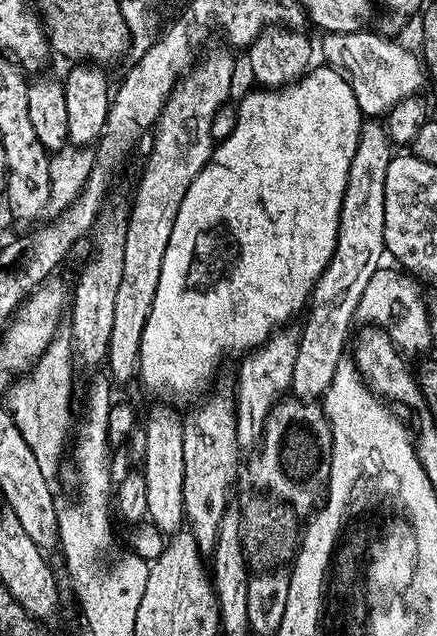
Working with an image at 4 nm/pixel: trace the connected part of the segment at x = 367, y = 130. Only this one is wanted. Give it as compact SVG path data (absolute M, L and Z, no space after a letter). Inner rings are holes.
M367 119L359 132L357 151L353 151L353 161L349 163L349 179L343 188L343 202L339 212L339 230L337 245L325 271L317 279L315 290L311 292L309 304L302 318L303 329L299 333L297 361L293 363L290 392L301 401L315 401L326 393L333 375L337 371L337 363L344 358L343 347L348 346L349 334L352 332L351 320L356 320L361 303L361 295L365 295L365 287L369 279L384 264L385 258L385 175L393 156L393 143L387 137L386 128L378 120Z

